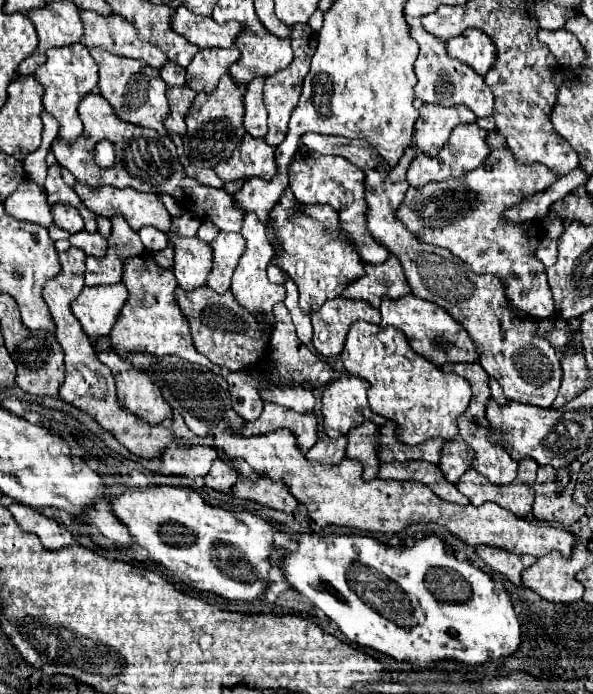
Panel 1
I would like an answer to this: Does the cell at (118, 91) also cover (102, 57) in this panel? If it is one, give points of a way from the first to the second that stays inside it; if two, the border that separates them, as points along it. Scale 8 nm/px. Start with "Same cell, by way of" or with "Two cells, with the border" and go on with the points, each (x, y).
Same cell, by way of (109, 73)

